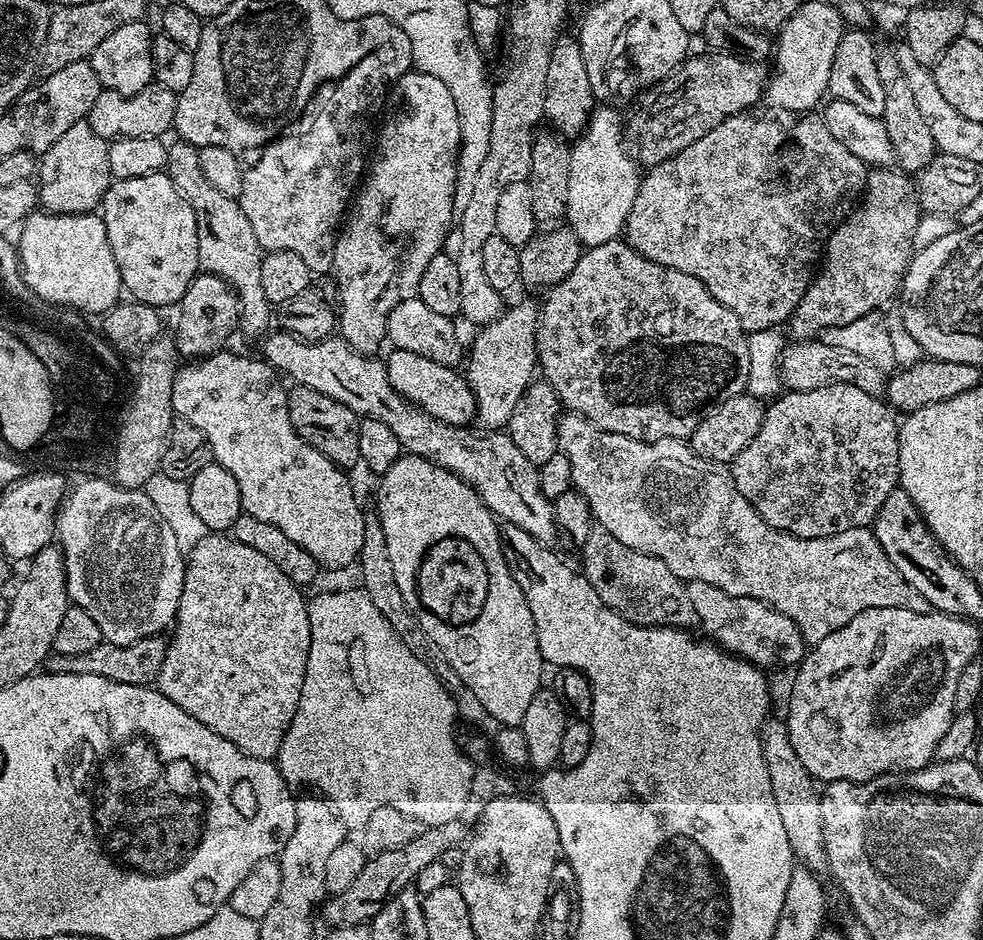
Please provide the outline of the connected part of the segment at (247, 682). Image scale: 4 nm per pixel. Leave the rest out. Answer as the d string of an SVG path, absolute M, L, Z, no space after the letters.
M206 534L187 553L184 565L184 585L182 586L182 598L178 602L174 627L171 629L172 641L169 639L166 644L164 661L158 670L154 686L174 706L182 706L186 714L198 718L202 726L210 726L214 734L234 742L238 750L242 750L247 756L272 760L280 752L280 747L284 741L286 730L294 718L294 710L298 710L298 702L302 694L302 678L306 678L306 658L310 650L310 618L308 617L308 600L303 596L301 589L270 558L258 554L258 550L253 550L242 542L233 540L228 534Z

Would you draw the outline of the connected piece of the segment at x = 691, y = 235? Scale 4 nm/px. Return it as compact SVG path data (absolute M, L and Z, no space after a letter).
M741 114L738 116L728 116L726 122L714 126L710 134L702 134L686 150L666 158L660 164L651 165L643 173L640 189L634 198L634 206L630 206L628 222L624 226L623 235L626 242L638 254L642 254L648 260L658 262L662 266L670 266L674 270L682 270L682 274L690 274L690 278L698 278L726 310L734 310L738 322L744 327L745 333L761 332L767 328L775 329L783 325L789 318L790 314L798 306L804 291L812 282L814 269L821 259L822 253L827 245L828 239L832 237L832 231L844 221L845 216L853 211L854 205L861 199L865 189L864 183L868 177L868 168L830 130L826 130L823 119L816 114L804 114L796 120L788 129L784 129L776 120L763 120L756 114Z

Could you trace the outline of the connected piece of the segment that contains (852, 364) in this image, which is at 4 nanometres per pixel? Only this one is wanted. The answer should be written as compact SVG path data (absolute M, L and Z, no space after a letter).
M820 338L792 342L785 347L780 357L780 379L783 387L793 392L805 392L831 384L858 386L858 390L866 390L866 394L871 396L883 397L886 392L886 376L878 370L878 366L873 366L871 362L866 362L866 358L850 350L826 346Z

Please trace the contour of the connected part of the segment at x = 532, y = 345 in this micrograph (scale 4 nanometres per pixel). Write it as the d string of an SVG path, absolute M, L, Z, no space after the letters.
M524 300L521 304L505 307L497 320L483 325L472 340L472 348L467 349L466 379L476 399L475 423L484 430L500 430L505 427L518 406L518 398L524 396L529 384L538 372L536 358L536 321L538 308Z

